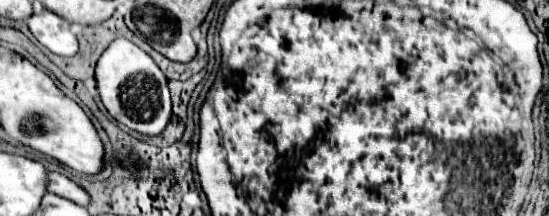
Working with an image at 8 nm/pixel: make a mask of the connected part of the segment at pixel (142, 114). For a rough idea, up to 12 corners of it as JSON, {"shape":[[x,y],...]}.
{"shape":[[125,38],[97,62],[117,122],[157,136],[171,118],[167,78]]}

